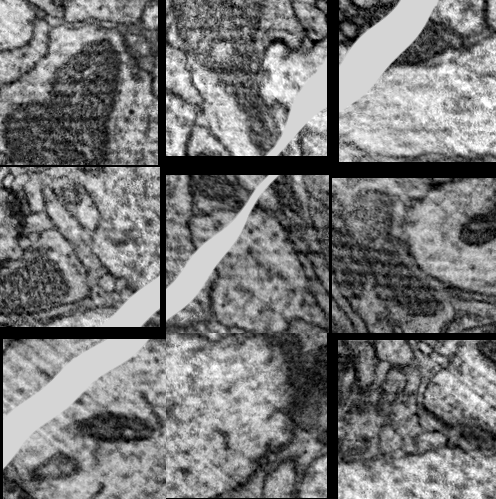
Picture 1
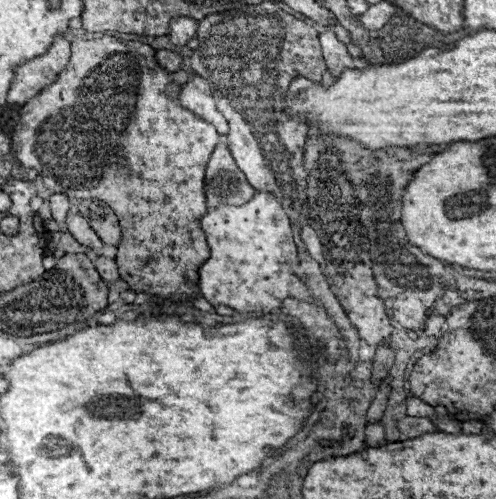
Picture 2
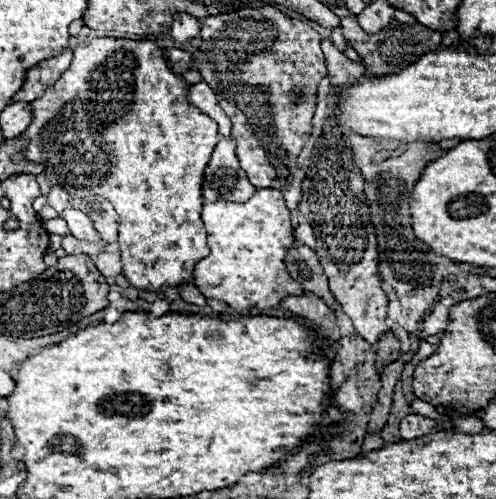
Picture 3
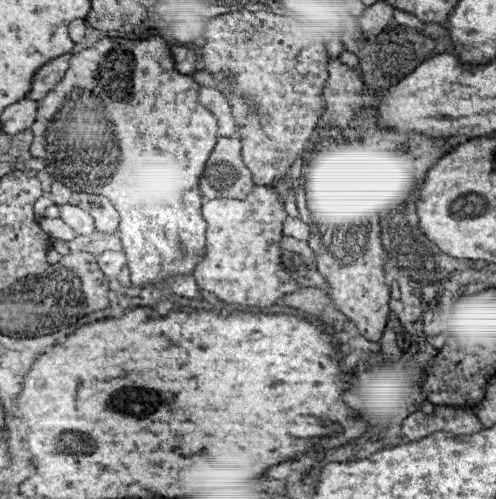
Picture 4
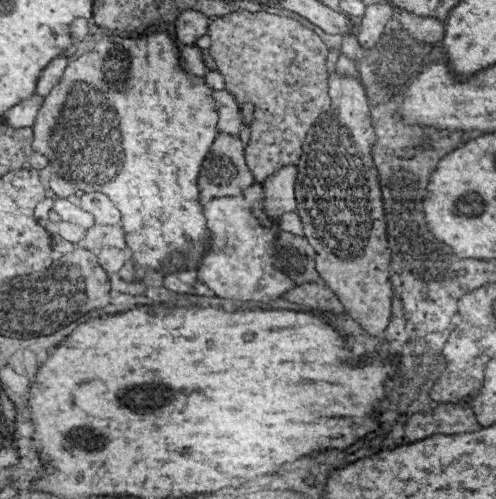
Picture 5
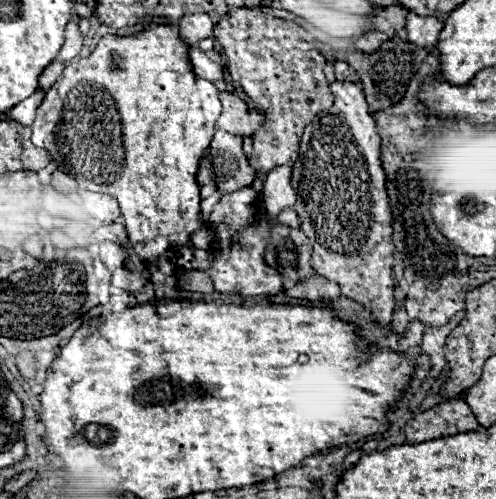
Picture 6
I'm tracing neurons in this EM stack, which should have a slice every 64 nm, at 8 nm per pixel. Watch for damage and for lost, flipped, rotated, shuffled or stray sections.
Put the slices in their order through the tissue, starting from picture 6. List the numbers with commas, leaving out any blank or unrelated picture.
6, 5, 4, 3, 2, 1

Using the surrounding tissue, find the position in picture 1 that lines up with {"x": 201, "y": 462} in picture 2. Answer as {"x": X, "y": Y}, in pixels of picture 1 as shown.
{"x": 212, "y": 473}

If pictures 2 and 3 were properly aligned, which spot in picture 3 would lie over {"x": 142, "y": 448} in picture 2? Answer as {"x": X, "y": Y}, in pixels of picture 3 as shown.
{"x": 142, "y": 448}

